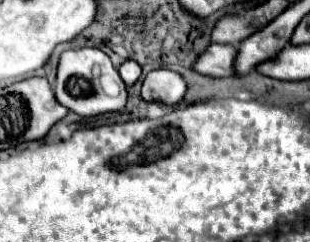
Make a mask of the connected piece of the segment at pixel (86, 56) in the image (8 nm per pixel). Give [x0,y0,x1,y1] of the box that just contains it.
[55,48,127,118]

